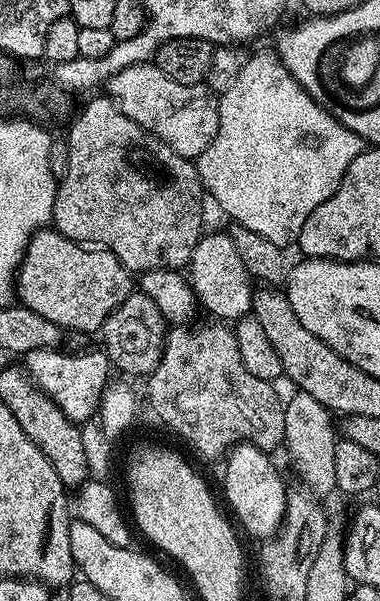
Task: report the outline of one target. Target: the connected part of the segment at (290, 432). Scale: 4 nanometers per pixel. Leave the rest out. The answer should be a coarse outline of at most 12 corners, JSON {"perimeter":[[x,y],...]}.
{"perimeter":[[301,391],[284,401],[284,449],[318,502],[337,490],[336,421]]}

